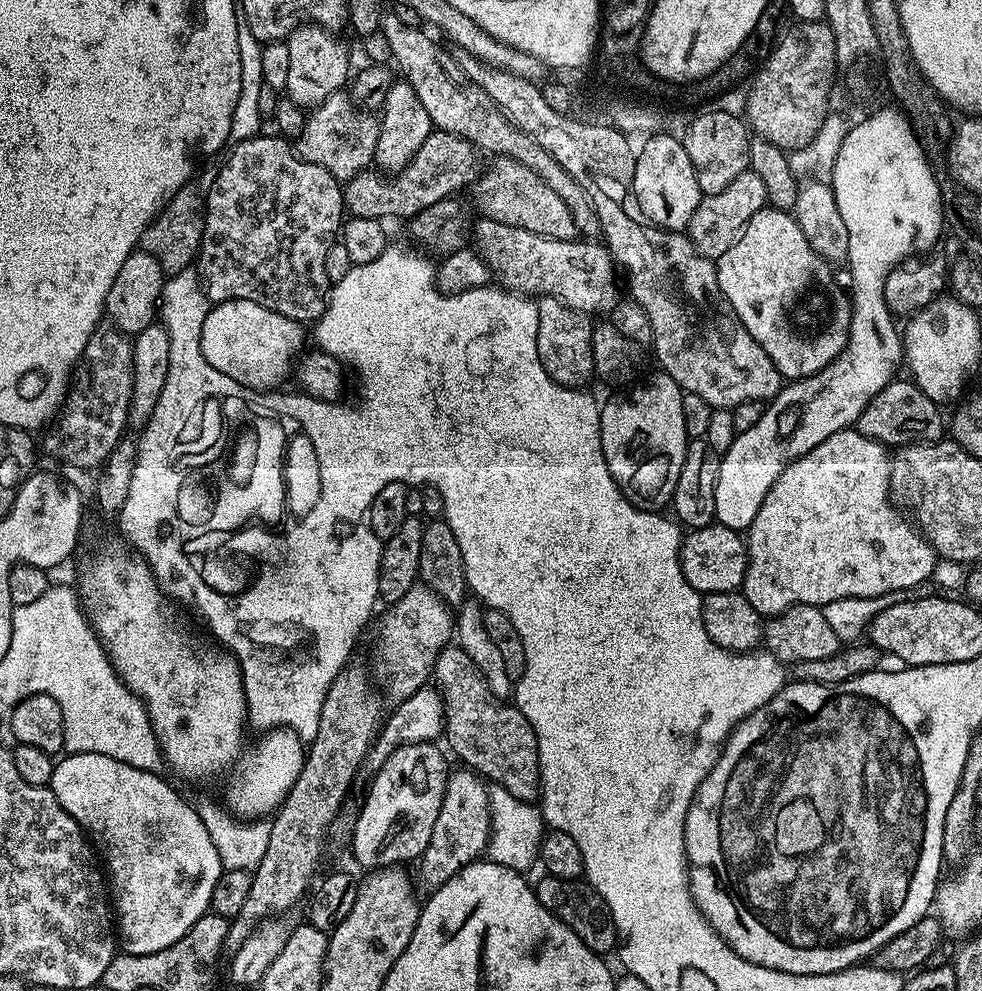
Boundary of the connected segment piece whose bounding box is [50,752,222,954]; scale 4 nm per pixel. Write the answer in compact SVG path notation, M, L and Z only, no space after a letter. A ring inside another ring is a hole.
M73 752L60 759L55 761L52 769L50 787L62 810L80 823L91 843L97 849L104 848L102 860L110 877L119 947L130 954L154 954L166 950L166 946L178 942L178 938L182 938L182 934L186 934L186 930L190 930L190 926L211 909L212 895L222 869L210 830L206 830L199 811L191 808L163 780L163 775L126 766L126 762L106 758L106 754Z

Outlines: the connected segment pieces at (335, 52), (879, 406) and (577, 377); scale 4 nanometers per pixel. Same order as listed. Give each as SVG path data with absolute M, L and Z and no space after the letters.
M304 22L293 27L286 37L290 50L290 78L286 89L287 99L301 106L321 104L330 94L341 91L349 83L348 48L327 27Z
M897 378L887 384L873 398L856 419L855 431L866 438L877 440L885 446L907 446L909 444L935 444L946 432L946 420L940 417L941 409L920 387L908 378Z
M541 295L536 300L538 310L538 358L557 384L569 386L587 385L588 375L593 375L592 366L592 329L593 321L585 313L572 309L558 296Z

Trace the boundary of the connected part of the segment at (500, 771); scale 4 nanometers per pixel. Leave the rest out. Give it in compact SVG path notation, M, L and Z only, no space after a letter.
M458 646L440 650L431 679L444 707L443 735L448 736L459 763L489 781L496 780L492 782L514 794L514 798L535 801L540 794L540 763L530 722L511 703L499 700L488 689L482 674L478 674L478 666L470 662L470 654Z

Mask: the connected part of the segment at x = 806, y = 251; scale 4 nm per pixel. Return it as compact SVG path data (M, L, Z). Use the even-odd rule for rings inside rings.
M766 206L746 222L746 230L715 261L718 286L734 306L742 326L770 354L770 362L789 381L815 377L848 345L852 301L832 281L827 259L806 242L806 234L787 211Z

